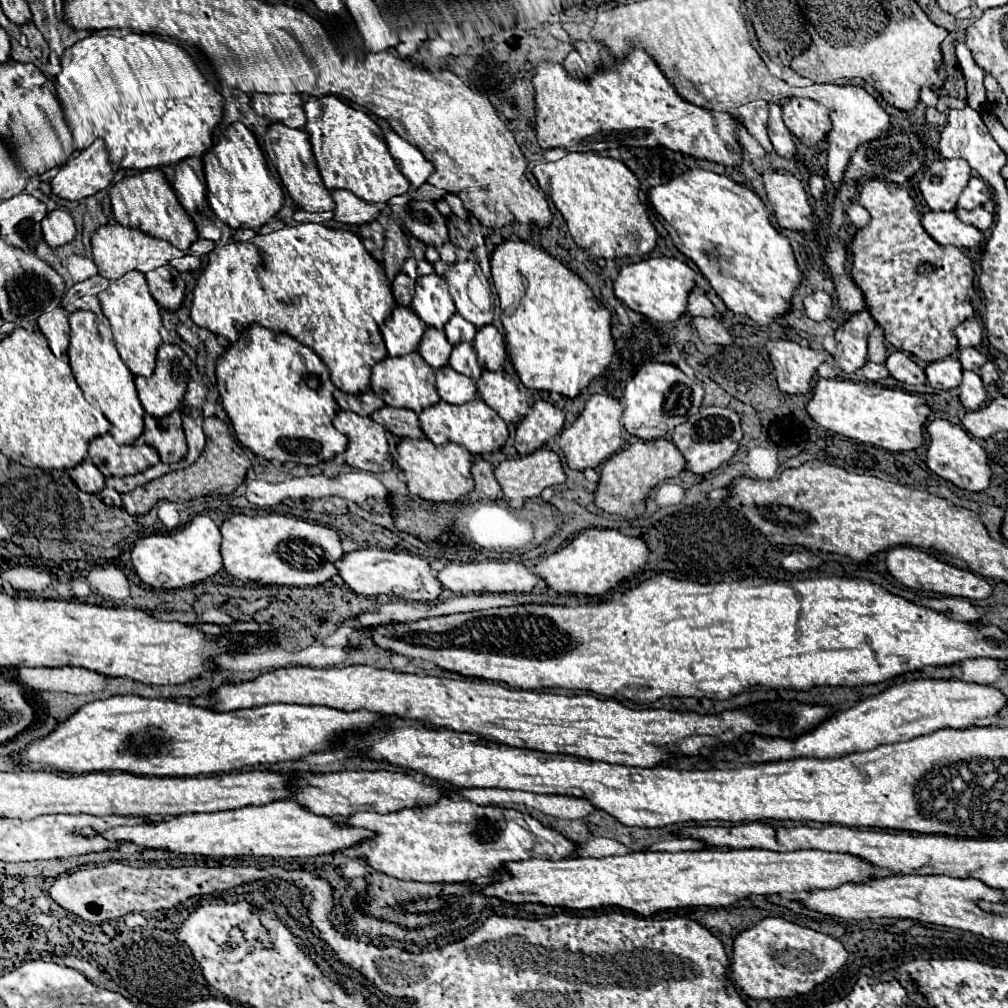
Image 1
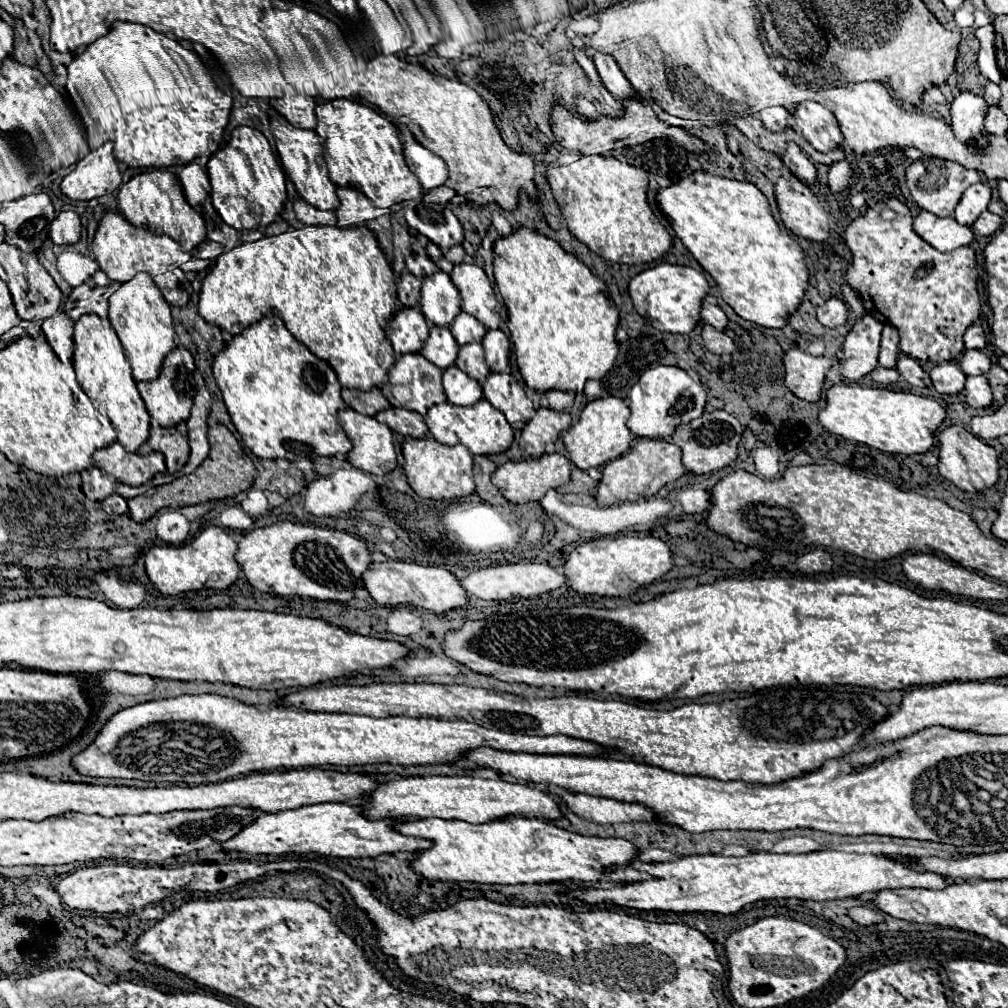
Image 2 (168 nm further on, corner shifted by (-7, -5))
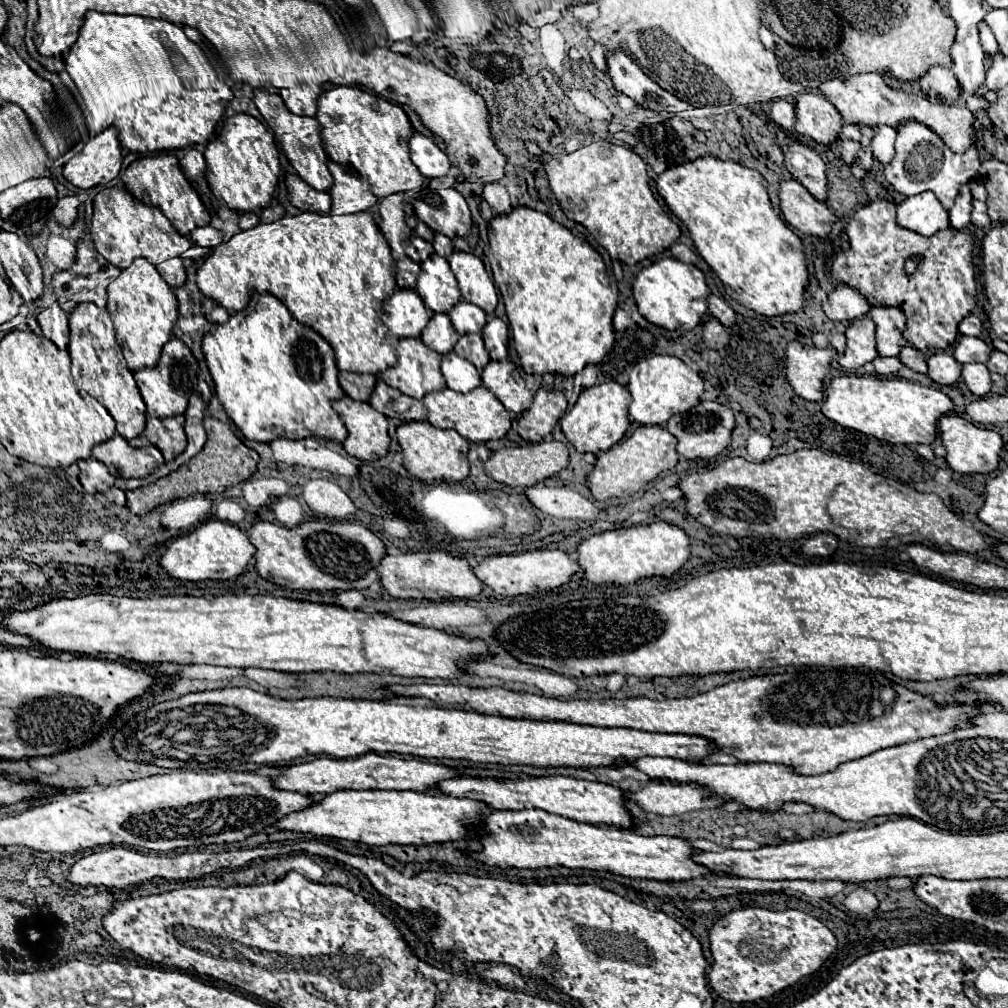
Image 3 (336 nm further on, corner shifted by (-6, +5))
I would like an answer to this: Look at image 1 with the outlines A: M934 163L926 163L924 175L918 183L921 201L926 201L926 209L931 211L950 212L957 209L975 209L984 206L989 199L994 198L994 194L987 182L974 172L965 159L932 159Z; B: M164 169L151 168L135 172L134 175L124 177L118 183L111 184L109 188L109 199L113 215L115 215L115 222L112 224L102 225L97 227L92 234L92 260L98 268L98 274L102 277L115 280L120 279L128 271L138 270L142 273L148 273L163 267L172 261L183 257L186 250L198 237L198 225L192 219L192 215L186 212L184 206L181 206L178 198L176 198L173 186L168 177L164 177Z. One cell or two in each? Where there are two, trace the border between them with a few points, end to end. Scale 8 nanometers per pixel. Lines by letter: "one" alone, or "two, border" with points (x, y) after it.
A: two, border (974, 175), (961, 190), (955, 204), (956, 209)
B: two, border (115, 222), (137, 228), (157, 238), (164, 238), (177, 248), (185, 251)

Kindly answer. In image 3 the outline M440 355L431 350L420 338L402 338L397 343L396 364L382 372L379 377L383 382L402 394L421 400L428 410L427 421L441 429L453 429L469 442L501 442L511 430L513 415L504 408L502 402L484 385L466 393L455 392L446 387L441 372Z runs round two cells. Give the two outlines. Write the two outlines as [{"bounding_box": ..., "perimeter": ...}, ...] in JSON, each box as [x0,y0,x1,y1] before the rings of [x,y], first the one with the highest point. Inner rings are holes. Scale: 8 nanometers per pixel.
[{"bounding_box":[379,338,446,401],"perimeter":[[[402,338],[397,343],[396,364],[379,377],[402,394],[422,401],[428,392],[446,387],[441,372],[442,358],[443,355],[428,348],[420,338]]]},{"bounding_box":[421,385,513,443],"perimeter":[[[484,385],[474,388],[466,393],[455,392],[444,387],[442,390],[428,392],[421,401],[428,410],[427,421],[441,429],[453,429],[469,442],[492,443],[501,442],[511,430],[511,419],[513,415],[504,408],[502,402],[494,396]]]}]

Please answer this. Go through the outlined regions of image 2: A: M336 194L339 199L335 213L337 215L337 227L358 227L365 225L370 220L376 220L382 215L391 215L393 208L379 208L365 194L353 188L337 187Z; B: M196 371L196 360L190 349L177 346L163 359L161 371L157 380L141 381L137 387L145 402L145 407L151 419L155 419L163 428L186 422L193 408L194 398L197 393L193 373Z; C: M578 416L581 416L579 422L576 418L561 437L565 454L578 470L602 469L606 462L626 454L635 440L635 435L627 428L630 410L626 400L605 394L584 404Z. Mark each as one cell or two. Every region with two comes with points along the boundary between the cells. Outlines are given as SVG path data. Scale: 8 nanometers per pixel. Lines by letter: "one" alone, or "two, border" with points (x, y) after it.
A: one
B: one
C: one

